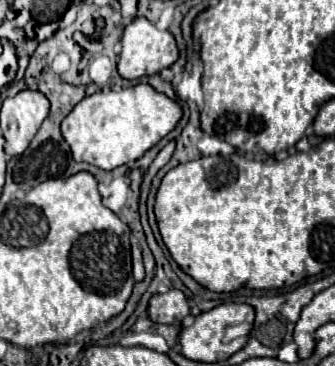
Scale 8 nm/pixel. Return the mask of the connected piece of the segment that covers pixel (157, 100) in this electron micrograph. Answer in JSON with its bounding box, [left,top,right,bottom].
[61,84,181,170]

